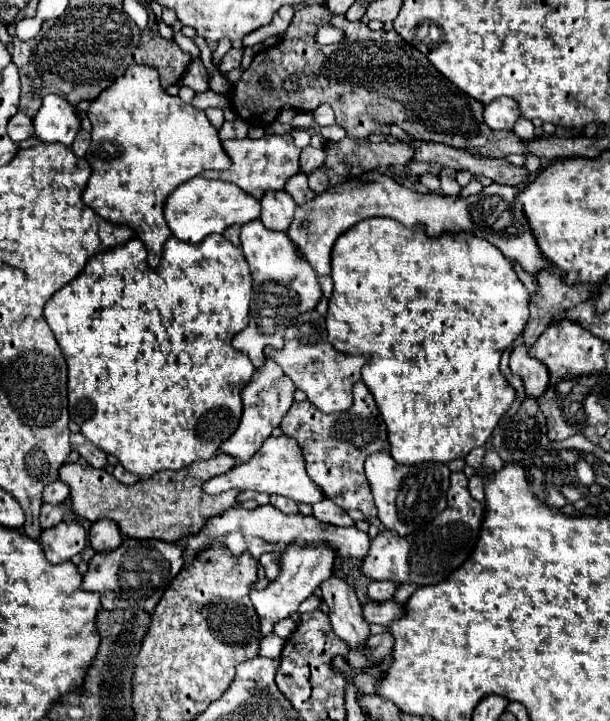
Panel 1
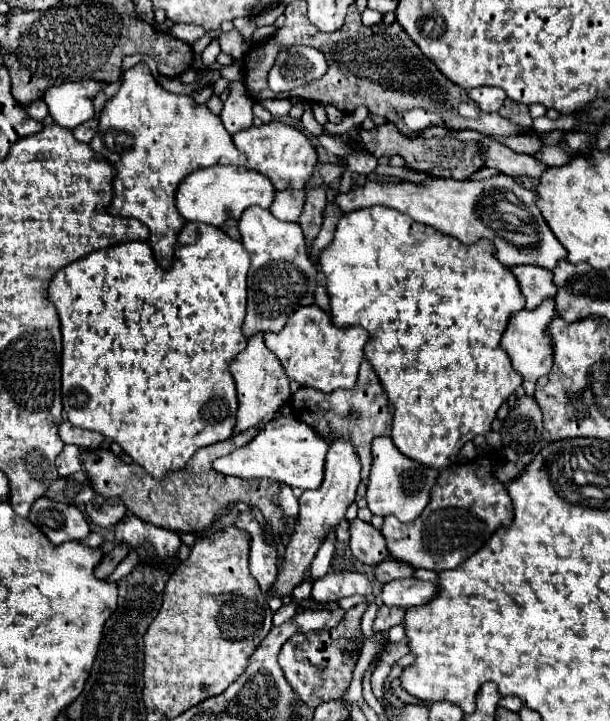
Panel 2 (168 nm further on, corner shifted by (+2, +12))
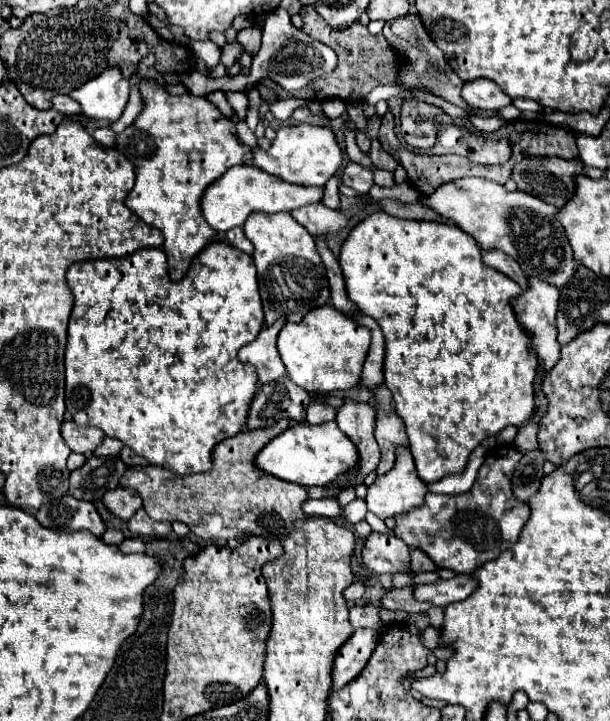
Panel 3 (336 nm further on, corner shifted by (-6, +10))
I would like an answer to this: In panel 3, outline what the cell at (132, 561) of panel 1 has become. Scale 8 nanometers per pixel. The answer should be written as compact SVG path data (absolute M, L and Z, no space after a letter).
M137 510L129 520L129 530L137 536L153 536L153 534L169 534L171 522L157 522L145 514L145 510Z

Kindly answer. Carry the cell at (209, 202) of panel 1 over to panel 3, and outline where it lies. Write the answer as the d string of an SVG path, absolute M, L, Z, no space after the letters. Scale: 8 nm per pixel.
M241 164L227 170L219 180L215 180L205 190L201 198L201 210L211 228L219 232L227 232L235 226L241 226L251 212L267 212L267 214L293 212L297 208L303 208L321 200L323 200L323 188L283 182L281 178L275 178L273 174L267 174L265 170L259 170L257 166Z

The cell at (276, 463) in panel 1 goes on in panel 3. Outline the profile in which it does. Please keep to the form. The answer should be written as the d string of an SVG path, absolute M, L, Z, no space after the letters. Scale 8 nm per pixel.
M297 422L295 426L279 434L275 440L271 440L257 454L255 462L261 470L285 482L295 482L301 486L327 486L339 480L343 474L355 474L359 468L359 454L357 446L349 440L347 434L339 430L337 422L325 422L317 426L309 422Z

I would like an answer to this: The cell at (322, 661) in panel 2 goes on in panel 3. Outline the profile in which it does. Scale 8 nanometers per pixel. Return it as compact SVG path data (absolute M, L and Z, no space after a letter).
M355 630L353 636L339 650L333 666L333 690L343 688L351 678L359 676L359 670L367 664L375 650L377 632L375 630Z

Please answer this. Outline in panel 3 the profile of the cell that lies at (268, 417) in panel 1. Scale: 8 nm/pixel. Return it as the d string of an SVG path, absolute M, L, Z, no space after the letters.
M279 318L273 326L269 328L263 328L259 332L259 336L249 342L247 346L243 346L239 350L239 360L241 362L251 362L255 368L257 368L257 374L259 374L259 384L263 382L271 382L279 376L285 376L285 366L279 358L279 352L277 352L277 334L279 330L287 324L287 318Z

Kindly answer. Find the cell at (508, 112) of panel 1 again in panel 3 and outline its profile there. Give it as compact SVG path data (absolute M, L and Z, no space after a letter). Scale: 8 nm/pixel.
M487 78L463 82L461 98L469 106L481 108L481 110L499 110L499 108L511 104L511 98L507 98L507 94L503 94L503 90L499 90L499 86L495 86L495 82L487 80Z

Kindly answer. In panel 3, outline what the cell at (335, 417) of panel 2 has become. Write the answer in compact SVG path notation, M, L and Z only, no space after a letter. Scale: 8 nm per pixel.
M385 384L371 388L377 400L377 424L375 424L375 440L381 448L381 462L377 466L377 474L387 474L395 464L397 446L407 446L409 440L405 434L405 426L401 418L395 414L391 392Z

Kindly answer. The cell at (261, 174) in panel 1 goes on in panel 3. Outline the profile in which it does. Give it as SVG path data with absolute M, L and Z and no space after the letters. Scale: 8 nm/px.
M307 122L295 126L281 126L269 150L263 148L253 150L255 166L283 178L285 182L293 182L301 186L325 186L325 182L339 170L341 162L343 162L343 152L337 144L333 130L329 126L317 126Z

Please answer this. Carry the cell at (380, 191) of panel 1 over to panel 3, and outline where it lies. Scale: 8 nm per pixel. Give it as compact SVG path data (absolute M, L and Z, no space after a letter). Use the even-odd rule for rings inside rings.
M463 178L459 182L439 186L435 194L425 196L423 200L439 214L453 220L461 230L471 234L481 248L497 248L507 256L515 258L527 276L537 276L543 282L561 288L573 278L579 268L573 258L571 244L563 234L563 226L559 226L557 222L559 210L527 192L507 192L501 184L485 178ZM517 210L525 210L525 214L529 214L525 216L523 230L519 234L515 234L511 224L511 218Z

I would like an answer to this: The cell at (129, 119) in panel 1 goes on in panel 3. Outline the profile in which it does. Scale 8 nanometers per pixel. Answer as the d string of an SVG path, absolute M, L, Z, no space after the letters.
M141 82L139 90L145 98L145 108L133 126L117 136L117 150L131 158L137 170L135 186L125 206L145 224L163 232L169 276L179 282L203 246L223 240L219 232L209 228L201 214L199 202L203 190L231 166L247 164L253 158L253 150L237 138L235 122L225 118L207 98L193 94L171 96L167 88L157 82Z

